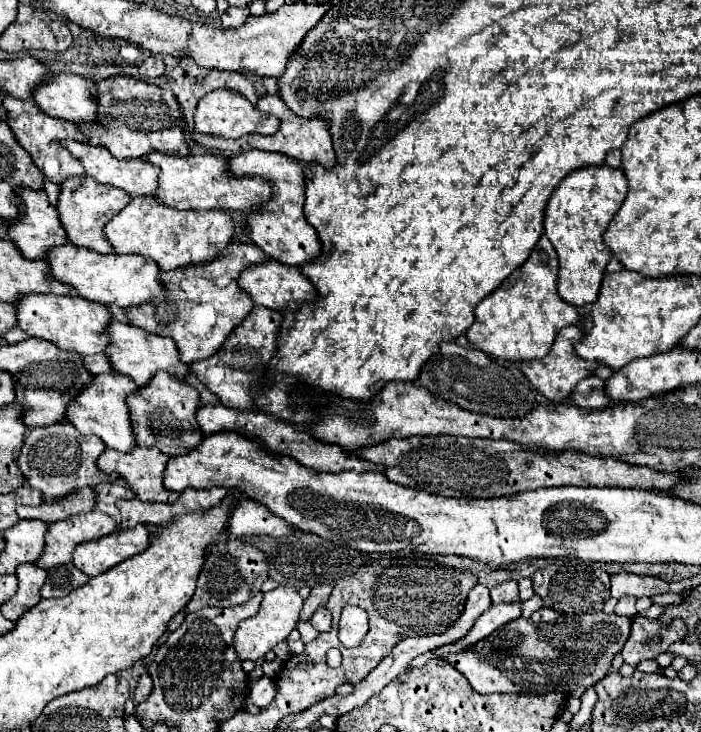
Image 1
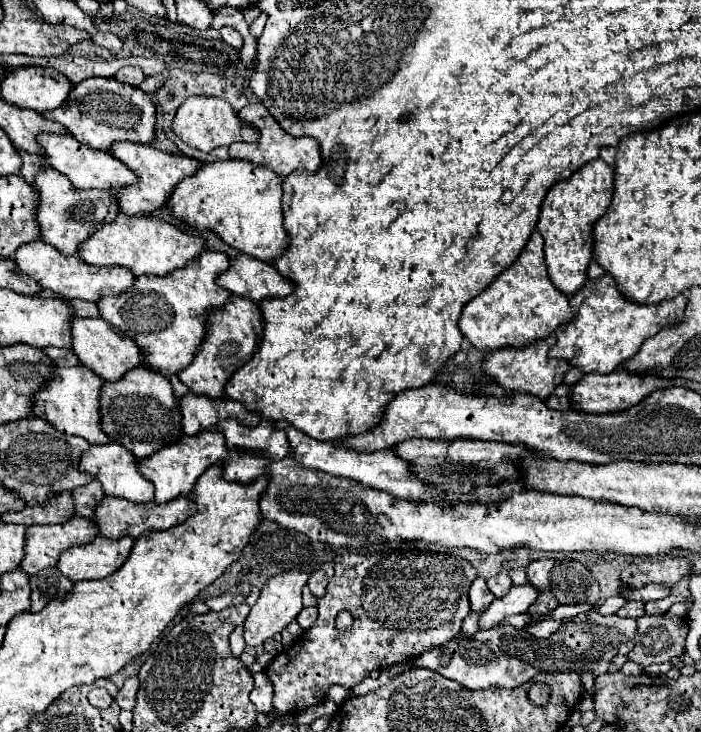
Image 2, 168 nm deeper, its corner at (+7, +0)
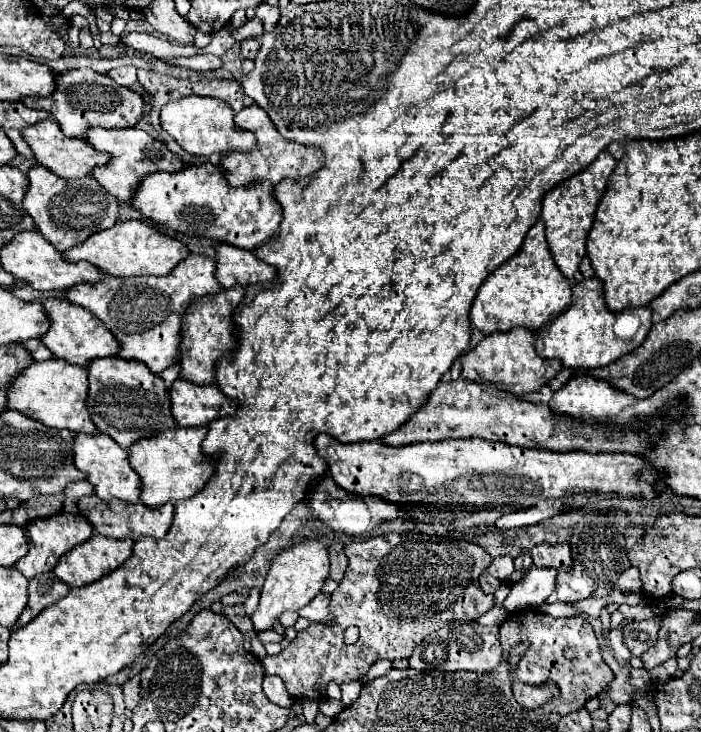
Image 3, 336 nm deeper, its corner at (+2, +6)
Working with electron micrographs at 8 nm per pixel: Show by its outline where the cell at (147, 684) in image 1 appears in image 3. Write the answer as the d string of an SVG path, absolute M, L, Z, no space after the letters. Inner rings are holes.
M138 675L128 679L122 685L122 689L124 689L124 699L126 699L126 709L132 711L138 705L138 701L140 701L140 679L138 679Z

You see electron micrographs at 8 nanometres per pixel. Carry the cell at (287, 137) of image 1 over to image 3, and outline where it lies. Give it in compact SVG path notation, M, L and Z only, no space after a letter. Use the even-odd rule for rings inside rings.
M250 105L250 107L244 107L240 113L236 113L234 117L236 125L240 129L246 129L246 131L252 131L256 135L256 149L252 149L250 153L226 153L220 161L220 167L224 169L224 175L226 175L226 181L232 185L232 187L250 187L254 183L262 183L262 181L268 181L272 185L280 183L282 179L302 179L306 175L312 175L314 171L318 171L318 167L322 167L322 151L318 147L306 147L306 145L298 145L298 143L292 143L288 139L284 139L274 123L270 121L270 117L258 107L258 105Z

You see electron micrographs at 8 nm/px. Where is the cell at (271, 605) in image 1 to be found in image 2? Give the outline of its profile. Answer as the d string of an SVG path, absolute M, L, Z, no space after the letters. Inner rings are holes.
M289 571L289 573L281 573L271 577L265 587L261 589L261 595L257 599L257 603L251 607L251 613L247 615L245 623L243 623L243 639L249 647L259 647L263 645L269 637L273 637L275 633L281 633L303 609L301 603L301 589L307 583L309 575L301 573L301 571Z

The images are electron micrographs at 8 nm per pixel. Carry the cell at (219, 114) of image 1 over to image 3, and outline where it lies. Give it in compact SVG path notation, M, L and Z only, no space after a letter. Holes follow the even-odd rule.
M186 97L174 103L168 103L162 107L160 113L160 125L162 129L176 139L176 143L190 155L198 157L210 157L212 153L230 153L230 151L250 151L254 149L254 135L250 131L238 129L234 125L234 111L230 111L230 105L210 99L210 97Z

